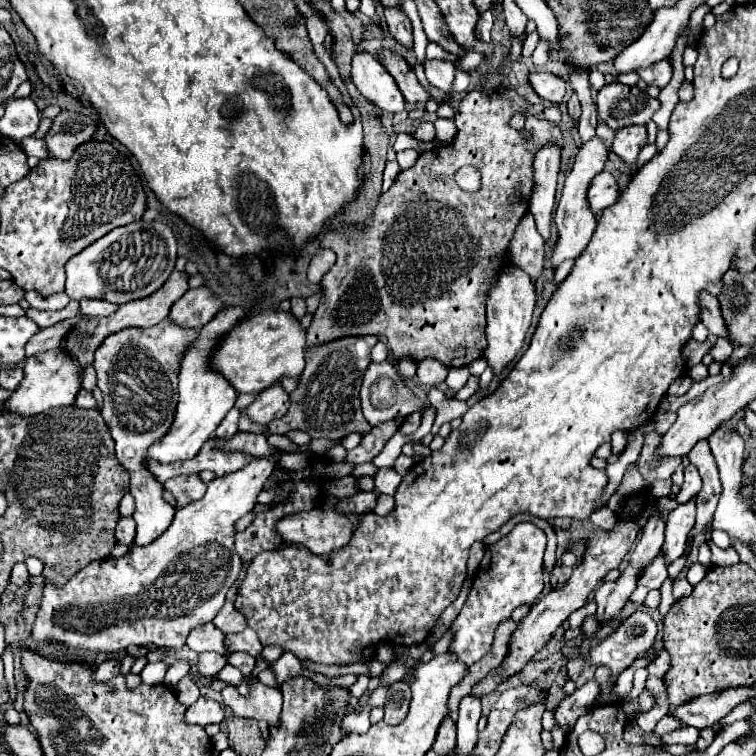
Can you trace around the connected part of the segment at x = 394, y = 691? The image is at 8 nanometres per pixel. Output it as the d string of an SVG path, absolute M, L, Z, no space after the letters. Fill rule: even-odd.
M396 682L388 690L388 704L384 704L384 722L386 724L400 724L410 706L410 686L406 682Z

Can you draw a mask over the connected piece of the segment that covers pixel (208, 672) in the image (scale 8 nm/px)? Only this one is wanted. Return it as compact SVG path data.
M202 652L198 658L198 672L202 676L216 676L224 666L226 666L224 654L218 652Z

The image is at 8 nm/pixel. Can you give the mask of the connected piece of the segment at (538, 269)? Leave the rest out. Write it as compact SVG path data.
M532 214L524 216L524 220L520 220L520 224L514 232L514 238L512 238L512 244L510 244L510 260L520 270L524 268L524 272L528 272L528 276L532 280L542 276L542 270L544 270L544 240L536 230Z

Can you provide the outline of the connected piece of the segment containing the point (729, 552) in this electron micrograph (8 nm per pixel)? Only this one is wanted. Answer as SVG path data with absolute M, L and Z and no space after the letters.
M716 546L716 550L712 548L712 558L710 560L712 560L714 566L728 566L728 564L738 564L740 562L740 558L738 558L738 554L732 546L726 548L726 550L722 550L718 546Z

